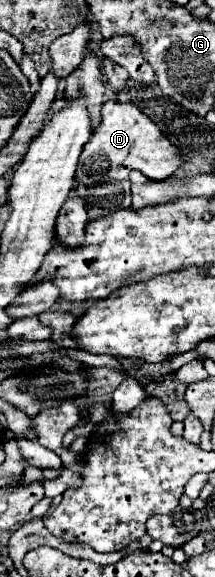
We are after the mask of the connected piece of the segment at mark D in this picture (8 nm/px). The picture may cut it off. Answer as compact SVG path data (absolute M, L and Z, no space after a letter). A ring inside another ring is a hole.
M107 101L101 111L101 125L85 145L77 169L77 181L93 187L103 183L103 179L123 181L129 171L137 169L153 181L169 179L181 167L181 151L163 135L163 131L143 115L133 103Z

